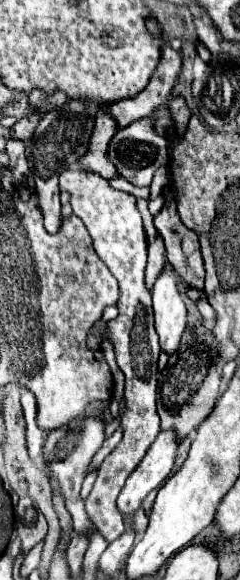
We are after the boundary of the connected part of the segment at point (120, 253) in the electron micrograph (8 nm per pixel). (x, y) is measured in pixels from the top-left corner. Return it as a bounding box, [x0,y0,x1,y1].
[59,169,159,541]

